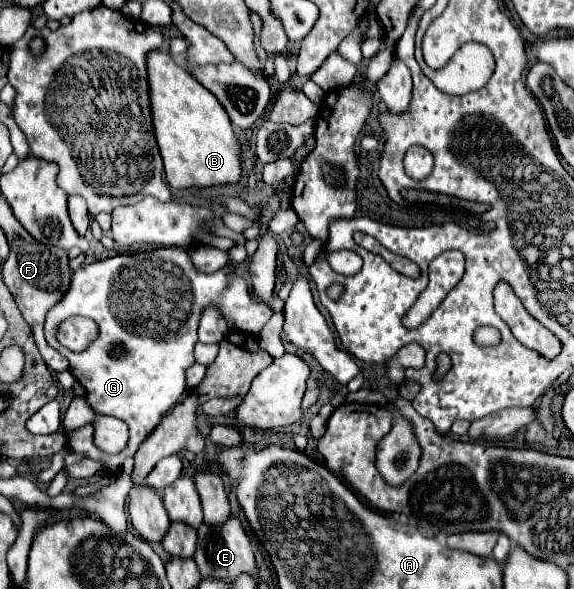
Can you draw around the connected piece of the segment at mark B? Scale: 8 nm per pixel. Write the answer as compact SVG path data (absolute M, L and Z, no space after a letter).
M166 51L150 55L148 69L156 141L170 187L190 189L236 185L242 177L240 143L234 135L230 117L218 99L194 81L186 69L180 69Z

